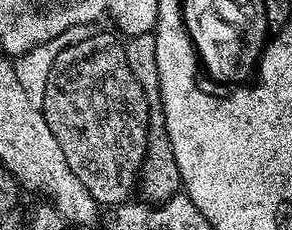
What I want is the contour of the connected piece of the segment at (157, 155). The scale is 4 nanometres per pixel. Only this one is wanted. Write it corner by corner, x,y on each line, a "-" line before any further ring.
153,34
126,38
124,42
128,56
128,68
132,68
132,76
144,88
144,96
148,100
148,148
146,159
142,165
140,194
150,204
165,204
173,194
179,193
182,177
176,168
176,152
172,152
172,140
168,140
168,128
164,120
164,104
160,96
160,68
156,68
156,40

